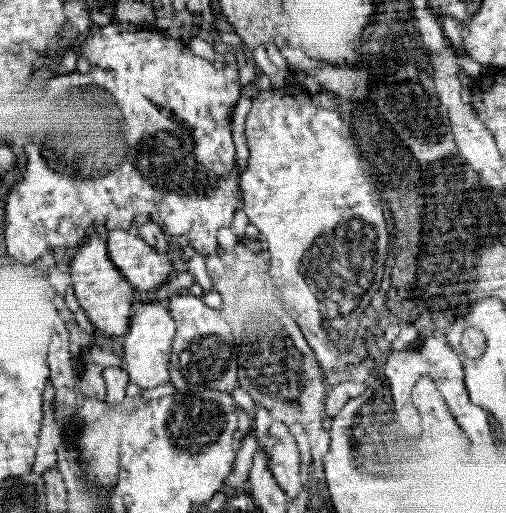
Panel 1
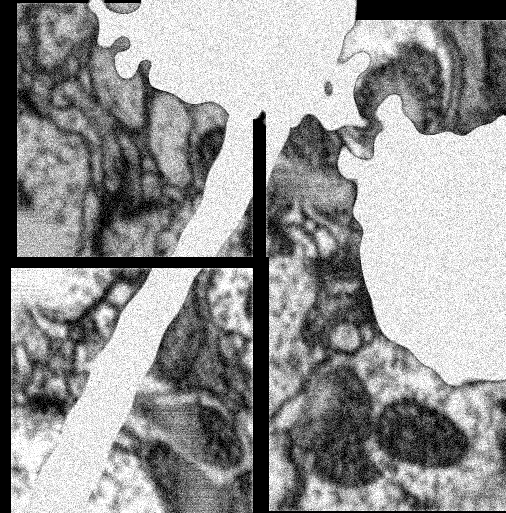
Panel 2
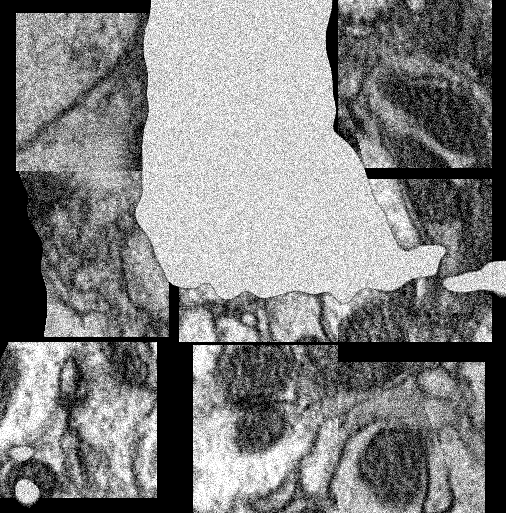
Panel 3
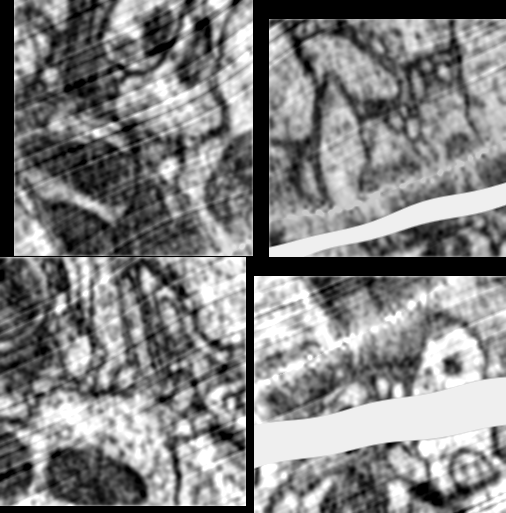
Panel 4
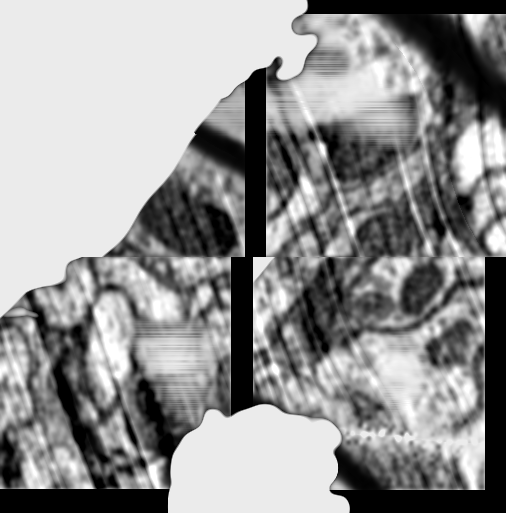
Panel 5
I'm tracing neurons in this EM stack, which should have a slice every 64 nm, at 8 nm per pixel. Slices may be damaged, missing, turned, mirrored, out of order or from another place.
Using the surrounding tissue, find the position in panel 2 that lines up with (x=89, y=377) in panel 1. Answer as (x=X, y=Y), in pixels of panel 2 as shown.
(x=124, y=183)

